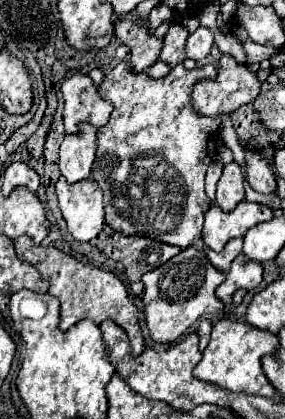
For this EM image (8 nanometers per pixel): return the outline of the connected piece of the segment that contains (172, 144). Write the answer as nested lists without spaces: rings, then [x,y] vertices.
[[[123,61],[115,65],[97,87],[99,97],[111,101],[113,111],[109,121],[97,129],[97,153],[91,177],[105,193],[105,223],[113,231],[123,233],[125,237],[139,235],[157,239],[161,243],[175,245],[181,251],[201,239],[203,215],[209,209],[203,179],[207,167],[213,161],[211,143],[219,133],[221,121],[195,115],[191,107],[191,87],[199,79],[213,79],[215,71],[217,69],[213,63],[195,67],[191,71],[187,71],[183,65],[177,65],[169,71],[169,75],[161,79],[149,79],[145,73],[127,71],[127,61]]]

